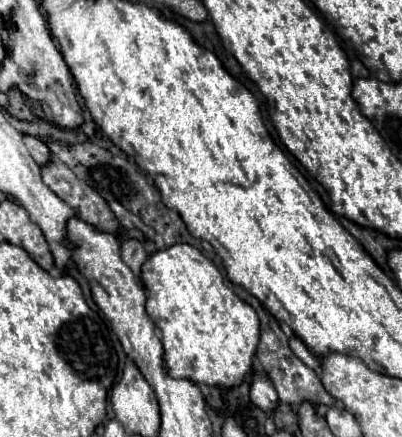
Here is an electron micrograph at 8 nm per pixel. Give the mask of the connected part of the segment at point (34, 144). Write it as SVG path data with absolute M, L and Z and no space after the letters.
M24 135L24 145L28 147L30 155L34 157L34 161L36 161L38 165L50 161L50 151L48 151L48 147L46 147L40 139L36 139L36 137L32 137L32 135Z

